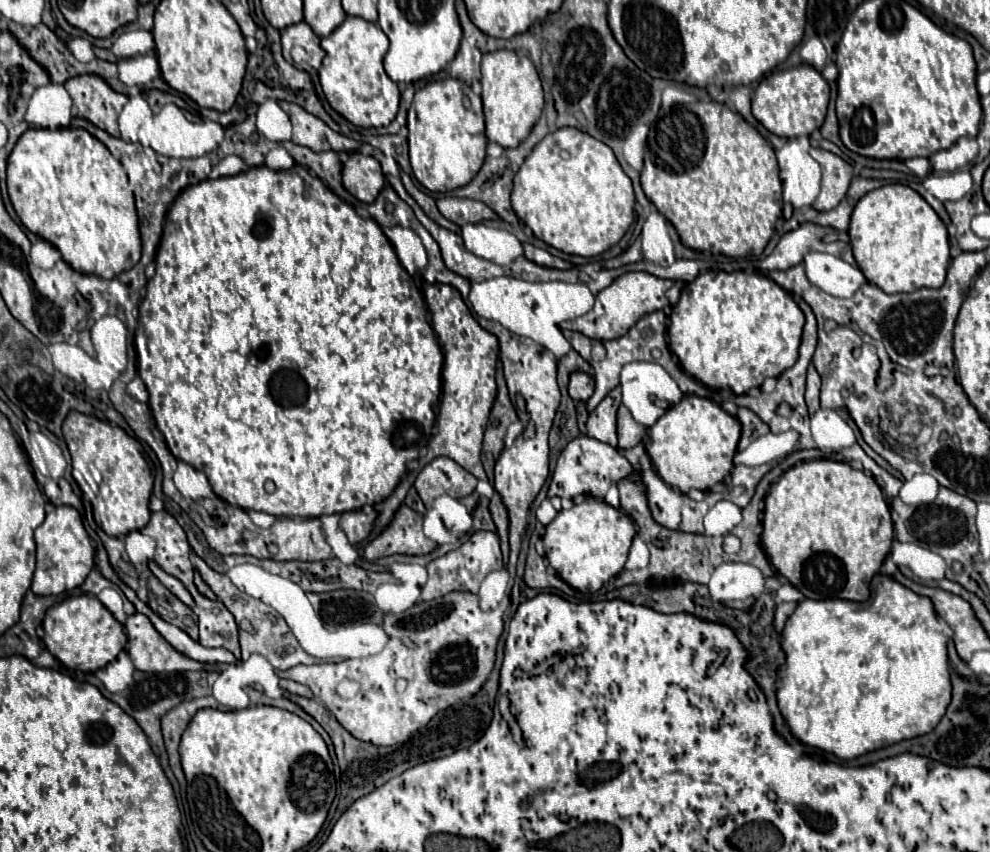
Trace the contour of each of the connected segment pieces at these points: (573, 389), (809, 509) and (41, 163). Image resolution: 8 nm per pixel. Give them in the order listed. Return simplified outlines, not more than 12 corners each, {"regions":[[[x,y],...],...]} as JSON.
{"regions":[[[583,371],[571,373],[569,397],[587,401],[595,389],[593,379]],[[803,461],[763,549],[807,599],[867,601],[895,529],[873,477]],[[85,129],[9,155],[21,223],[113,279],[141,239],[123,165]]]}

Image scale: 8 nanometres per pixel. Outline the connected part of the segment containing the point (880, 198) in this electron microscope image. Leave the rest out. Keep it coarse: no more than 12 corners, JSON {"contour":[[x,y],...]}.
{"contour":[[907,185],[867,193],[847,235],[885,293],[939,287],[947,227]]}

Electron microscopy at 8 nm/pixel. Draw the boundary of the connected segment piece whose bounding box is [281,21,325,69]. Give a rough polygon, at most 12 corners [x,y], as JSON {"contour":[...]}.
{"contour":[[305,21],[281,31],[283,57],[293,65],[295,45],[311,55],[313,69],[321,67],[325,53],[319,37]]}

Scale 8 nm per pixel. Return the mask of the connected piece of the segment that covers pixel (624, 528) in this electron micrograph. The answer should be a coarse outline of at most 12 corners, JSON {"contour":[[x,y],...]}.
{"contour":[[593,495],[561,509],[545,557],[581,593],[625,567],[627,513]]}

